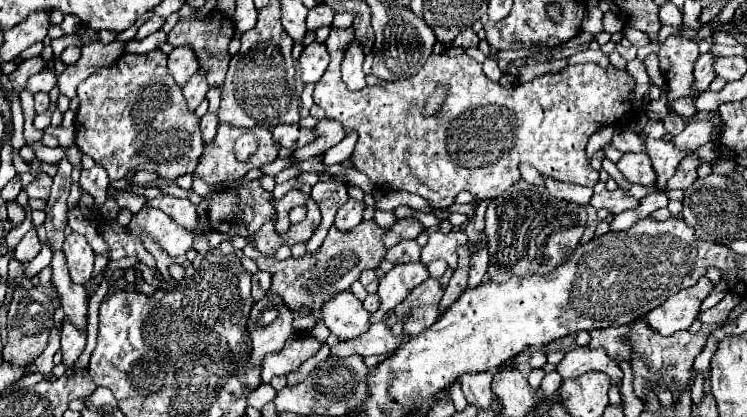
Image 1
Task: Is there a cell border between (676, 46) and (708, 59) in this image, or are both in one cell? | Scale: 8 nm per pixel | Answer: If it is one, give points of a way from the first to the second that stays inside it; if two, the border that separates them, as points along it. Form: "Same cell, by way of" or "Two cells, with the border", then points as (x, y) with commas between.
Two cells, with the border (701, 55), (698, 58), (698, 61), (696, 62), (694, 68), (694, 88), (696, 90), (699, 90), (701, 93)

